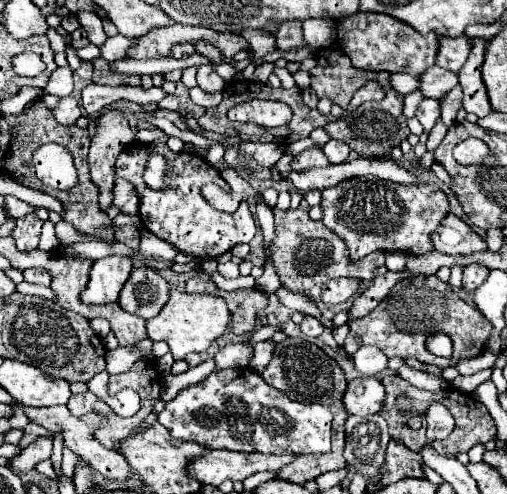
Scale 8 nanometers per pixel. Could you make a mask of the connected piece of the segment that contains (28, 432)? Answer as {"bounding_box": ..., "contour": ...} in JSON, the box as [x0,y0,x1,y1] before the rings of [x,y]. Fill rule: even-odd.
{"bounding_box":[19,422,54,448],"contour":[[[29,422],[29,424],[25,426],[25,430],[23,430],[23,432],[25,432],[25,438],[19,442],[19,446],[21,446],[21,448],[27,448],[27,446],[29,446],[33,440],[37,440],[39,436],[48,435],[49,437],[53,437],[54,435],[52,432],[49,432],[47,428],[41,428],[39,424],[33,424],[33,422]]]}

